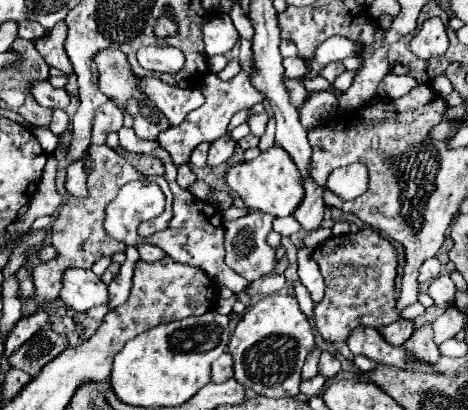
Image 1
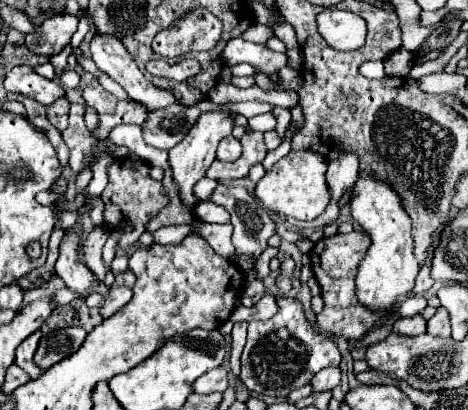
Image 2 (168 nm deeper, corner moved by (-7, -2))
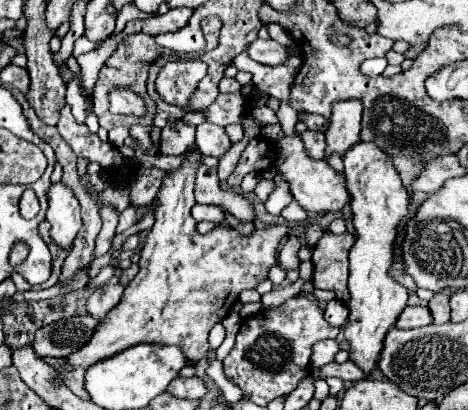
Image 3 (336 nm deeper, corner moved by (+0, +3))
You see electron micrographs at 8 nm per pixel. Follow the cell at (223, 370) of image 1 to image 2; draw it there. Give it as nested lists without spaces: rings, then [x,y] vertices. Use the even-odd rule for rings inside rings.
[[[223,366],[203,374],[197,378],[197,382],[193,384],[193,390],[197,394],[211,394],[211,392],[225,392],[229,386],[229,378],[227,378],[227,370]]]

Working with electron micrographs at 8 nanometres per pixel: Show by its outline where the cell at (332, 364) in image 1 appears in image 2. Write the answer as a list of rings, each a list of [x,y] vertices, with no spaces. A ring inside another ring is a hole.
[[[323,368],[313,376],[311,384],[313,384],[313,392],[333,390],[337,384],[341,384],[341,370],[339,368]]]

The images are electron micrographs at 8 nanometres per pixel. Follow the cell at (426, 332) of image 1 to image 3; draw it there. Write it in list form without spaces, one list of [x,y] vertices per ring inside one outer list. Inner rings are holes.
[[[434,293],[434,297],[428,301],[434,323],[450,321],[450,305],[448,305],[448,301],[450,301],[448,293]]]

